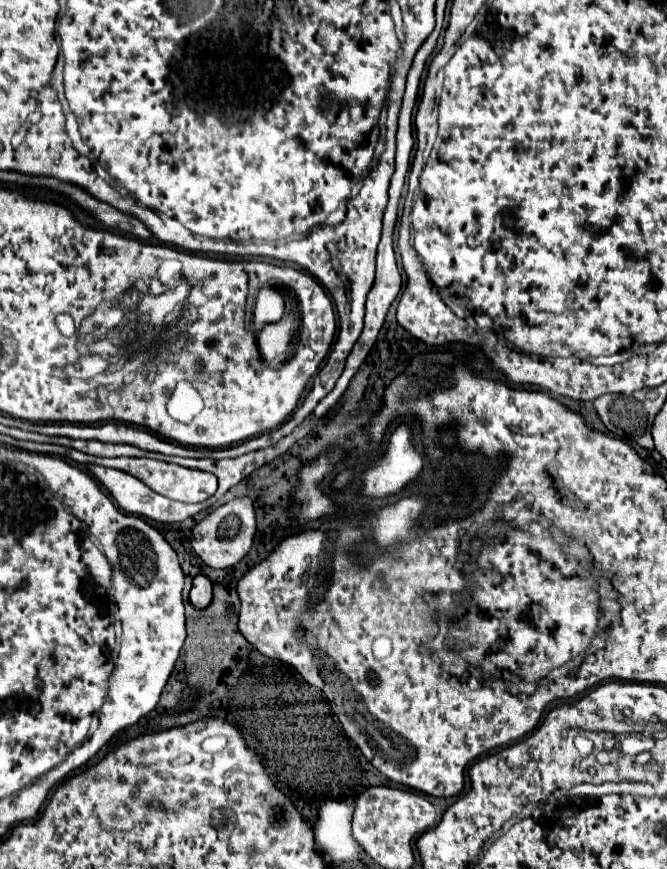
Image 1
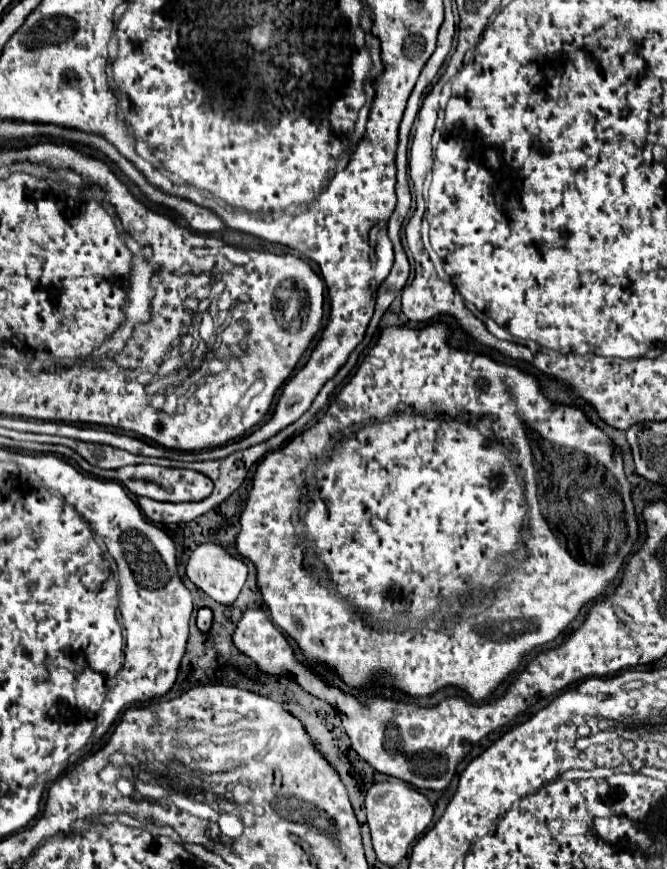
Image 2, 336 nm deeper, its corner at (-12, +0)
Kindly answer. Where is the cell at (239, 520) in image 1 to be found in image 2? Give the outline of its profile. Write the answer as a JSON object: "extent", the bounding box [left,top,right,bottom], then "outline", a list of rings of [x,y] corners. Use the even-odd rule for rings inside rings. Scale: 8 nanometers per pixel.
{"extent":[187,542,247,604],"outline":[[[205,542],[191,554],[187,576],[213,600],[233,604],[247,580],[247,564],[231,556],[219,542]]]}

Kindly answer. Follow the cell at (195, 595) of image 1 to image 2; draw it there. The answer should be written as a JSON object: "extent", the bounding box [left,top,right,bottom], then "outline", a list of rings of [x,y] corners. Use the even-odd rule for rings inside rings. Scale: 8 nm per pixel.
{"extent":[197,608,213,632],"outline":[[[201,608],[197,612],[197,628],[201,632],[209,632],[211,630],[211,624],[213,624],[213,612],[209,608]]]}

